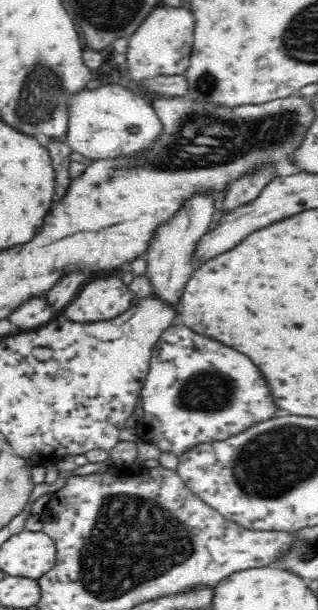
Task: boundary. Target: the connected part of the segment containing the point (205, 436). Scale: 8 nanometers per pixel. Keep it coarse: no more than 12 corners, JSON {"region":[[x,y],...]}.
{"region":[[179,321],[140,439],[177,456],[280,414],[245,354]]}

